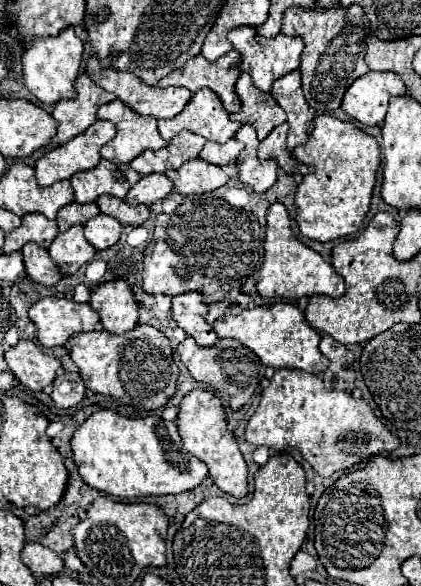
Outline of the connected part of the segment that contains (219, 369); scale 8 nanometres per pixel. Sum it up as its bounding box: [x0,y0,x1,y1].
[176,337,266,411]

